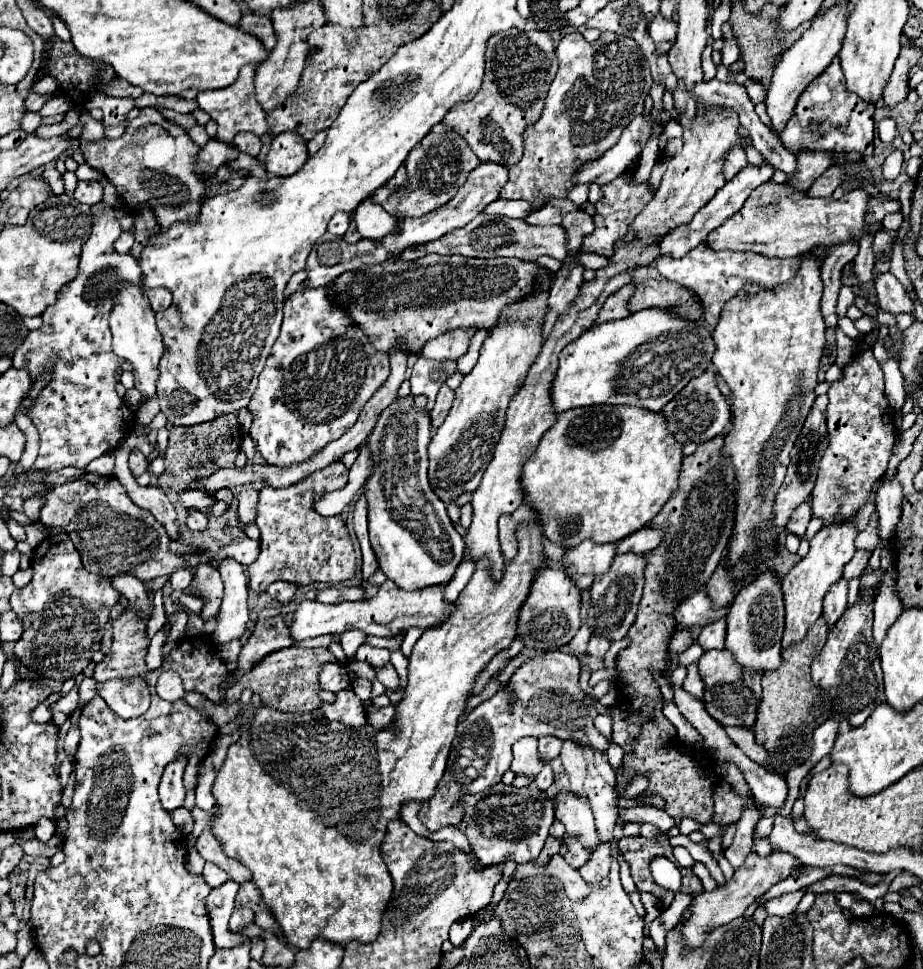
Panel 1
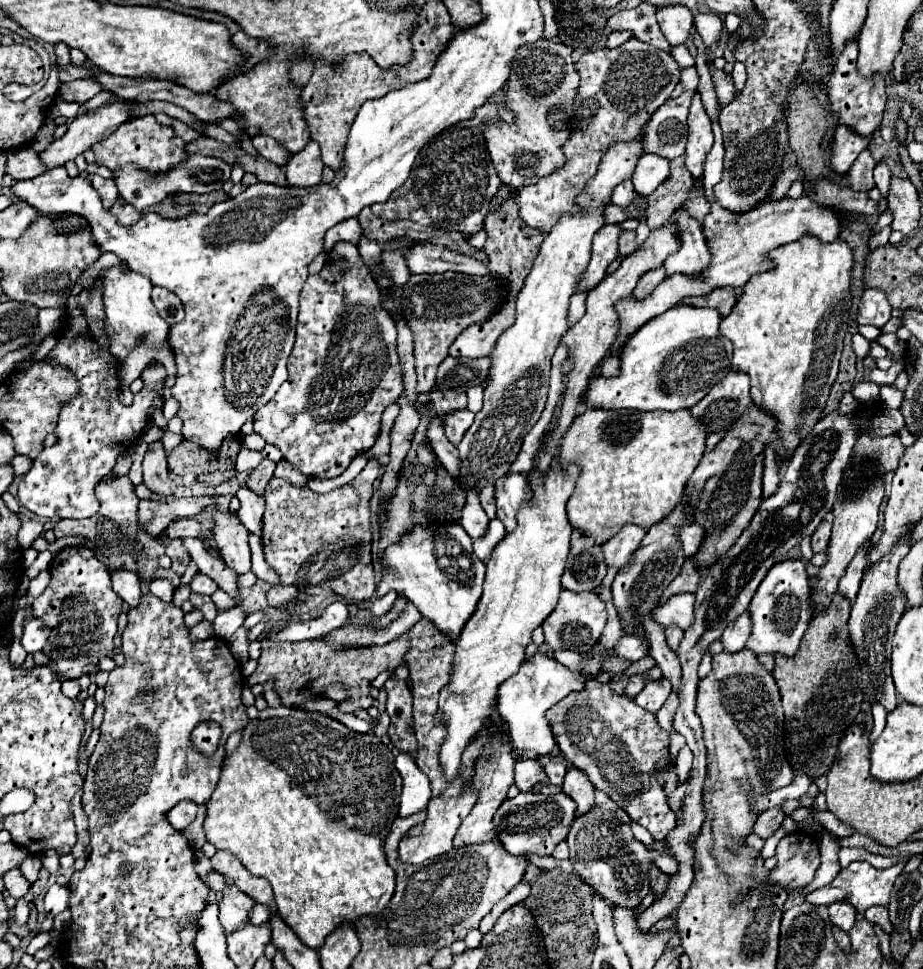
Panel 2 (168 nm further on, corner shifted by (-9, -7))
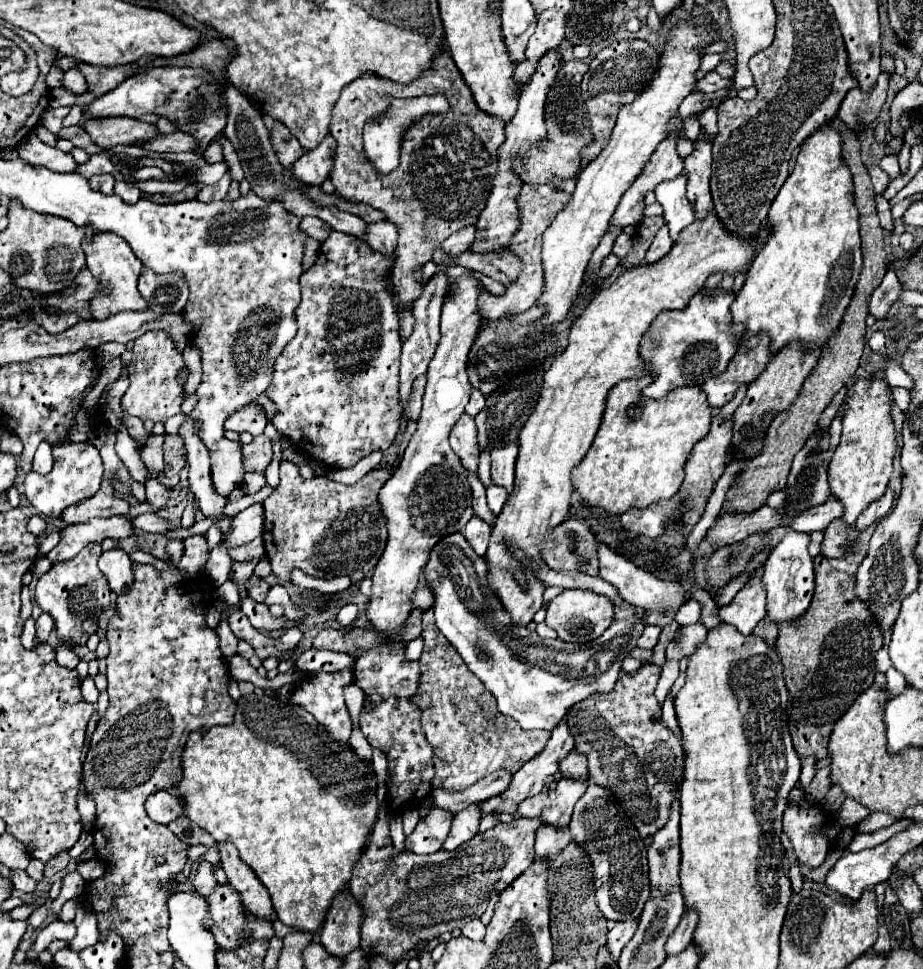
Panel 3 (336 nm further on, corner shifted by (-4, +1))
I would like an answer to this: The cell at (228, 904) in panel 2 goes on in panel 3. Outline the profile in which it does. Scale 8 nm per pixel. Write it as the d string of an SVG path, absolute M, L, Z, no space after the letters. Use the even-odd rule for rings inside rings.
M202 862L202 864L200 864L192 886L194 886L194 890L200 892L202 896L208 896L208 894L212 894L212 892L218 888L218 882L216 882L216 878L214 878L214 868L212 868L210 862Z

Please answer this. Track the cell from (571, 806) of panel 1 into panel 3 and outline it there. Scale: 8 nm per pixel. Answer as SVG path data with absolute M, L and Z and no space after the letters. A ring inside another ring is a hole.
M572 750L562 762L560 762L560 774L578 782L586 782L588 780L588 766L586 766L586 758L584 754Z

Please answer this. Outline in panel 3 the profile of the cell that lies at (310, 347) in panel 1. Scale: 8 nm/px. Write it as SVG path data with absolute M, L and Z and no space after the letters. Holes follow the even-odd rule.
M334 230L330 238L322 242L314 266L300 276L302 300L296 308L298 334L276 360L274 378L264 392L278 408L276 416L268 422L308 460L328 470L352 468L362 456L374 450L386 450L396 436L396 422L400 420L396 390L402 342L398 336L400 320L384 282L392 264L394 258L386 258L374 252L366 242L356 242L350 234Z

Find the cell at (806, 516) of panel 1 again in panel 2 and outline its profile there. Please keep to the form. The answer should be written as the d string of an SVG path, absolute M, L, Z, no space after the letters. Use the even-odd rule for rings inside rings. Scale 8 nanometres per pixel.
M823 520L813 534L813 542L811 542L813 552L825 552L829 546L829 538L831 538L831 524Z

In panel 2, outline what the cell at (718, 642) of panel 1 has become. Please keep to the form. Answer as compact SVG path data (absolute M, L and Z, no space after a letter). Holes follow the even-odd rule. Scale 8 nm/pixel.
M745 612L737 620L733 620L725 628L723 638L721 638L723 646L725 646L725 652L739 652L745 646L749 634L751 634L751 626L753 624L751 624L751 618L749 618L749 612Z

